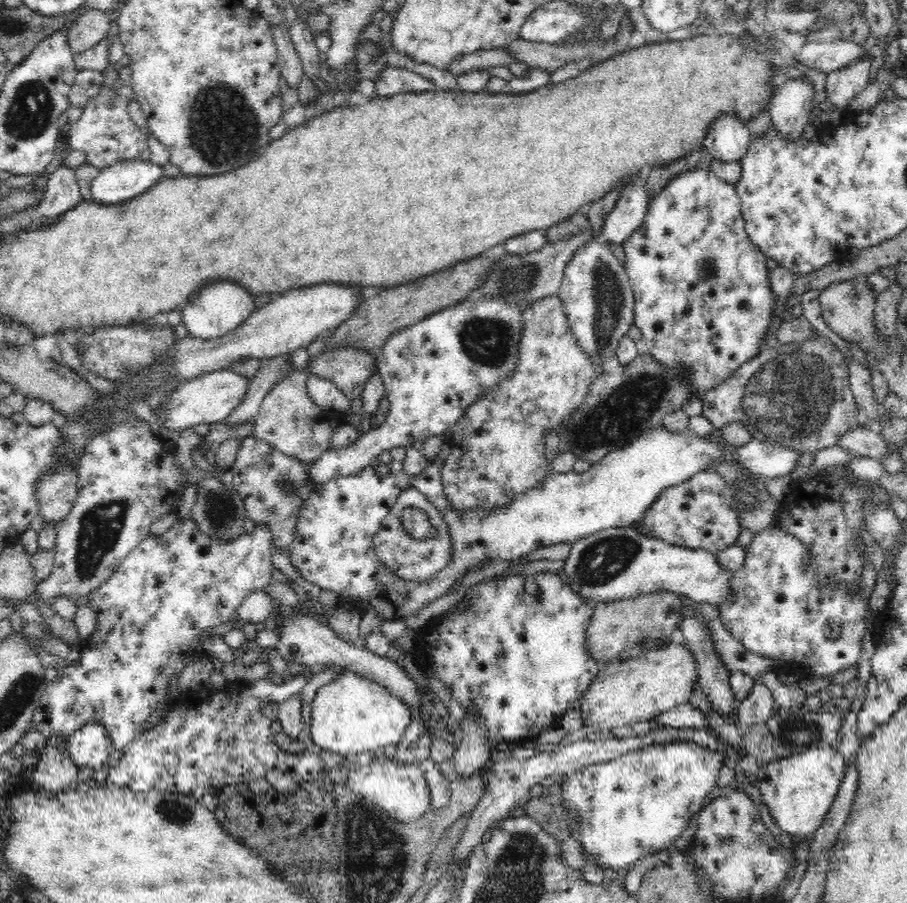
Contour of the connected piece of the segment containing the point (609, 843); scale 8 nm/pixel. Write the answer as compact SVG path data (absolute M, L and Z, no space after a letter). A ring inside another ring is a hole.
M670 742L670 744L652 744L644 746L638 752L628 752L624 756L592 764L572 775L562 775L557 779L563 786L562 806L576 813L576 822L572 822L572 838L582 844L588 861L602 862L610 870L630 870L630 866L654 852L668 848L676 836L680 836L688 820L702 810L704 798L716 788L716 780L725 757L710 748L703 748L696 742Z

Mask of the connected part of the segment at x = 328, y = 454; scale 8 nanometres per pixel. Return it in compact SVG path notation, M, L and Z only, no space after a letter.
M503 296L461 301L392 334L386 344L373 353L384 383L385 396L390 401L384 422L379 427L372 427L367 433L362 432L351 445L324 452L311 464L308 472L310 479L316 486L320 486L329 480L356 474L371 466L372 460L384 450L390 451L396 446L408 448L417 440L425 441L430 436L441 435L448 428L452 428L480 395L496 388L498 382L502 382L504 378L516 374L519 357L517 348L523 329L522 316L523 304L512 305Z

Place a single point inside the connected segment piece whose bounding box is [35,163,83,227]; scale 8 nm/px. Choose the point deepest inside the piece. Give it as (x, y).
(62, 192)

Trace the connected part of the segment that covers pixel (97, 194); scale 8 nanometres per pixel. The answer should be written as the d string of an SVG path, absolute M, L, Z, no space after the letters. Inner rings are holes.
M132 159L111 164L92 180L91 198L103 205L130 200L152 188L163 172L162 166L150 160Z

